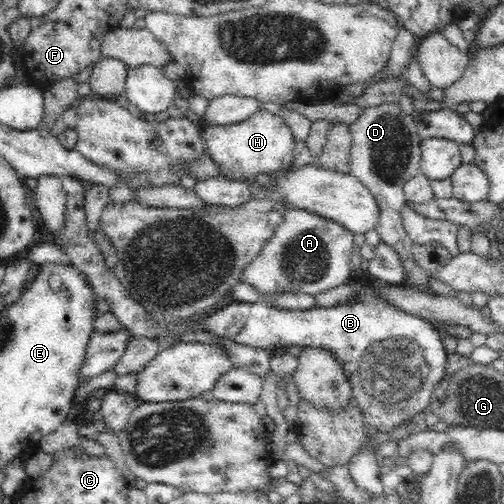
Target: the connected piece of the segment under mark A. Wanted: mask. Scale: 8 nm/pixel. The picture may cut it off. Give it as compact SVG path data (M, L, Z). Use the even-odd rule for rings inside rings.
M291 206L285 210L283 221L275 228L272 238L266 241L254 260L244 268L240 282L251 284L261 296L279 295L290 291L300 291L314 296L329 288L336 288L348 282L350 278L350 256L352 256L352 246L354 246L353 234L336 221L325 219L304 208Z

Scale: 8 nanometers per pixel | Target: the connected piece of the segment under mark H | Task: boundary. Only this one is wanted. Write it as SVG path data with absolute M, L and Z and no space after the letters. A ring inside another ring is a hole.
M261 108L258 112L254 112L250 118L246 118L246 120L237 124L226 126L202 124L201 129L207 151L210 153L212 160L219 166L221 176L225 179L233 181L250 180L250 178L256 178L260 174L274 174L274 172L280 172L280 170L287 170L293 163L295 138L290 128L284 123L283 118L270 113L266 109Z

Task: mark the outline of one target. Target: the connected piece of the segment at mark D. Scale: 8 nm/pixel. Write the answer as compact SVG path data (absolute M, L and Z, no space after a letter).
M384 102L379 106L368 107L358 115L356 122L350 124L351 158L350 174L355 176L370 193L374 195L380 216L376 222L375 230L379 233L381 241L390 245L396 253L404 270L409 277L409 284L422 290L434 291L427 286L428 277L419 264L416 264L412 252L413 242L407 235L406 229L400 218L400 211L407 204L404 184L412 176L420 173L421 138L418 135L416 115L405 114L400 110L400 105L394 102Z

